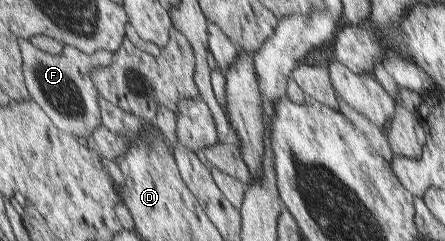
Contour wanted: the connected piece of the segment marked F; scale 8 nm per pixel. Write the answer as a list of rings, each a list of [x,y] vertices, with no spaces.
[[[19,39],[24,64],[23,71],[31,98],[51,116],[52,122],[65,133],[80,138],[88,138],[99,126],[102,126],[98,92],[93,83],[91,72],[104,64],[114,62],[112,51],[100,49],[91,55],[82,49],[67,45],[61,55],[53,55],[40,50],[32,41]]]

